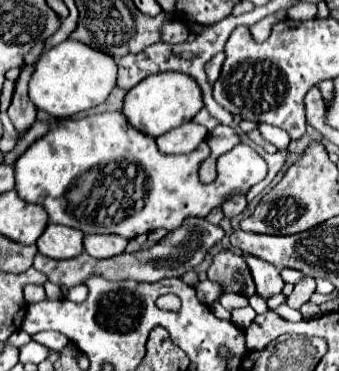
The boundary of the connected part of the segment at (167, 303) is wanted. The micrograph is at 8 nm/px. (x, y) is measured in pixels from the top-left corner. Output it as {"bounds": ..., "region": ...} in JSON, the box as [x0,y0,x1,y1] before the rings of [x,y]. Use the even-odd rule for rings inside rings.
{"bounds":[157,295,181,311],"region":[[[163,295],[157,299],[157,307],[163,311],[177,311],[181,307],[181,301],[177,295]]]}

